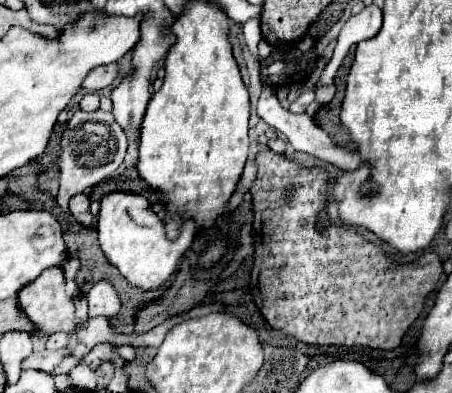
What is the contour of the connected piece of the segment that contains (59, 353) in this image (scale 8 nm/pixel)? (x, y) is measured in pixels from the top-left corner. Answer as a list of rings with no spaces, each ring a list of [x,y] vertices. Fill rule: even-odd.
[[[64,350],[32,352],[32,354],[22,362],[22,368],[34,368],[34,370],[42,370],[42,372],[52,372],[52,368],[56,368],[62,358],[64,358]]]

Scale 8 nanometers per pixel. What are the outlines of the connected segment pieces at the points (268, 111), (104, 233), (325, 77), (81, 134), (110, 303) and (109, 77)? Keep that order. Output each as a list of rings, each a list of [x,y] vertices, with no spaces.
[[[264,88],[264,90],[262,90],[262,94],[260,94],[258,100],[258,115],[261,119],[270,124],[274,130],[282,132],[282,134],[290,140],[290,144],[294,146],[294,150],[298,150],[298,152],[304,152],[304,154],[310,154],[310,156],[314,156],[314,158],[320,158],[322,162],[332,164],[332,166],[336,166],[336,168],[340,168],[340,170],[356,170],[356,168],[360,168],[360,166],[364,164],[362,156],[358,156],[356,150],[346,150],[346,148],[342,148],[342,146],[334,144],[334,142],[330,140],[330,136],[328,136],[320,126],[316,126],[316,124],[312,122],[310,116],[306,116],[306,114],[294,114],[280,106],[280,102],[278,102],[278,98],[276,98],[276,92],[274,92],[272,88]]]
[[[112,192],[106,194],[100,202],[98,214],[98,242],[110,264],[114,264],[120,274],[136,288],[156,290],[168,282],[176,272],[180,258],[190,248],[194,240],[194,224],[186,222],[176,240],[166,240],[164,222],[156,212],[150,210],[150,202],[140,194]]]
[[[366,6],[360,14],[350,16],[350,20],[344,24],[344,28],[340,30],[338,36],[338,44],[334,50],[332,60],[328,62],[328,66],[322,70],[320,74],[318,85],[330,85],[336,76],[338,66],[342,64],[344,56],[348,54],[348,48],[352,44],[358,44],[362,40],[374,38],[382,28],[382,10],[378,6]]]
[[[78,110],[72,120],[68,122],[64,136],[62,136],[62,154],[60,154],[60,192],[58,192],[58,206],[68,210],[68,200],[96,186],[100,180],[112,176],[118,166],[124,162],[128,148],[128,138],[124,130],[114,122],[110,112],[82,112]]]
[[[102,280],[92,286],[92,290],[86,294],[88,298],[88,316],[106,316],[112,318],[120,310],[120,298],[110,282]]]
[[[116,62],[114,64],[106,64],[106,66],[98,66],[98,68],[94,68],[86,76],[82,88],[88,88],[88,90],[104,90],[104,88],[108,88],[108,86],[114,84],[114,80],[118,78],[118,74],[120,74],[120,68],[118,68]]]

